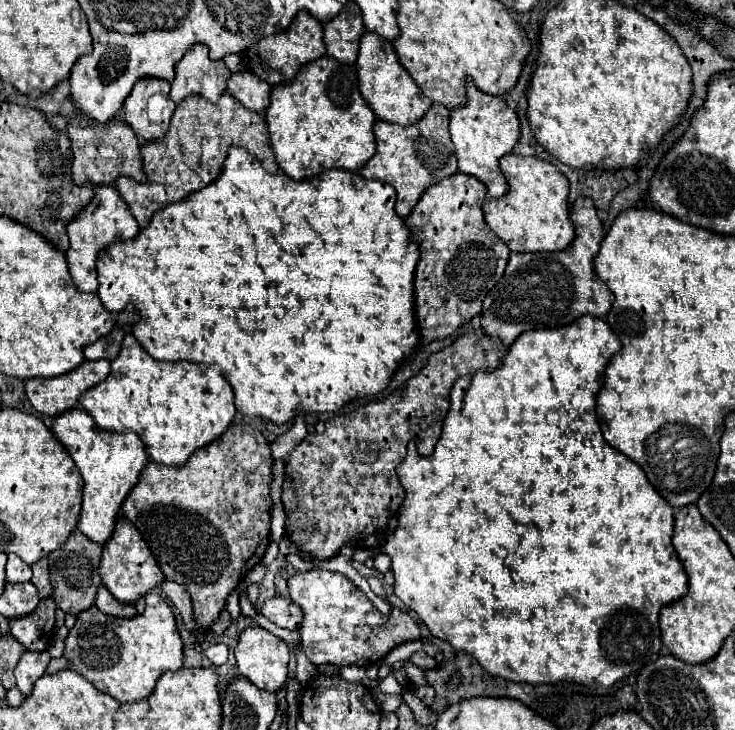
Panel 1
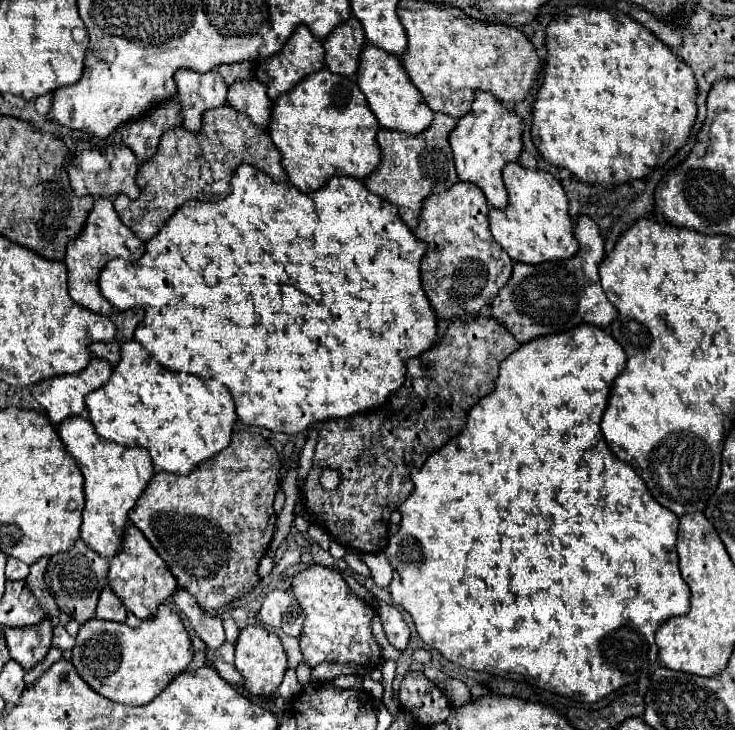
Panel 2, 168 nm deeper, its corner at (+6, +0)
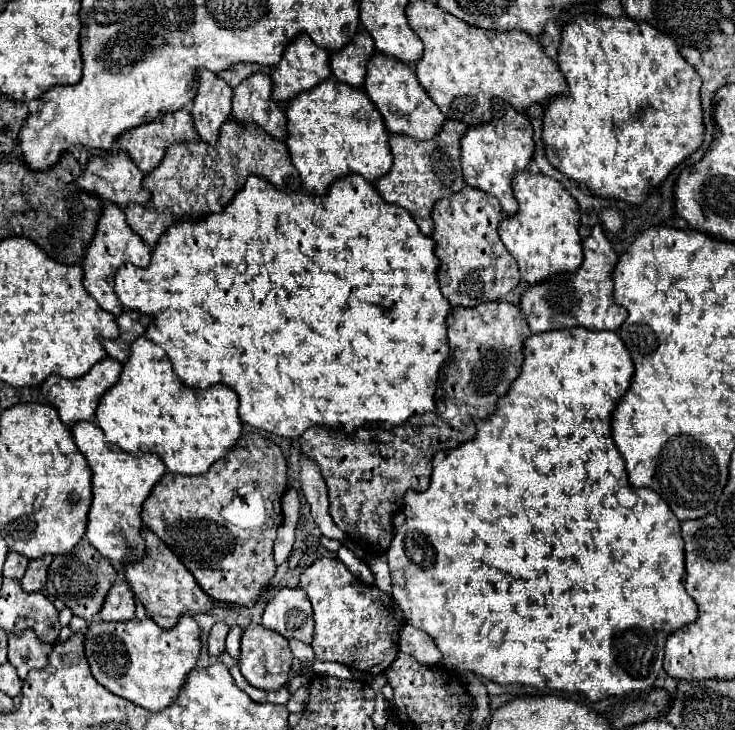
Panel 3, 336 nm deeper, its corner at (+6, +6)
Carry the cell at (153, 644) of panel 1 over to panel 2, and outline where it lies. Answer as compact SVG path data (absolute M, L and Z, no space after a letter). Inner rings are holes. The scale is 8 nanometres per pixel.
M160 604L158 612L152 618L146 618L138 628L92 618L86 624L80 624L72 648L72 664L80 678L108 700L130 706L152 702L174 676L188 668L192 656L188 632L168 604Z

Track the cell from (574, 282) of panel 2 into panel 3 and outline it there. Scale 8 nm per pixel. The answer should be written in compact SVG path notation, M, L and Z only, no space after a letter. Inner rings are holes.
M594 226L590 230L590 236L582 242L584 246L584 262L582 266L572 274L556 274L554 278L528 286L522 294L520 308L528 318L530 330L536 332L548 332L556 328L588 328L588 330L618 330L622 322L626 320L626 310L618 306L612 298L614 282L612 272L618 264L618 256L612 250L608 238L604 236L604 230L600 226Z

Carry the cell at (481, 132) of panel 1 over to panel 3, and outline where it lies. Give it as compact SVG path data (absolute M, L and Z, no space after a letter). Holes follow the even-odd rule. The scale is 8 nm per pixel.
M498 102L494 108L492 122L476 128L468 128L462 138L462 170L470 188L478 188L486 194L492 194L500 200L502 210L512 216L518 210L518 202L512 194L512 180L518 172L526 170L534 154L532 124L528 116L514 110L506 102Z

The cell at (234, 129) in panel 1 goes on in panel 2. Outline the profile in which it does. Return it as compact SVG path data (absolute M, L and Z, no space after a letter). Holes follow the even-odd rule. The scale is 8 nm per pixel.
M228 104L220 106L220 108L214 108L214 110L206 110L204 116L202 116L202 130L200 132L190 132L182 126L176 126L172 130L166 130L160 138L160 146L158 146L158 152L146 160L140 170L138 170L138 176L136 176L136 184L140 186L140 196L136 200L130 200L128 196L116 196L114 198L114 208L120 216L120 220L142 240L150 240L162 226L164 222L174 214L174 210L178 206L182 206L186 200L190 198L198 198L198 200L216 200L216 198L222 198L228 194L228 184L230 184L230 178L236 170L236 166L240 162L248 162L254 158L254 166L262 172L266 172L274 182L286 182L286 172L282 168L282 162L280 162L280 152L278 148L274 146L274 142L270 140L268 132L264 128L258 128L246 114L230 108Z

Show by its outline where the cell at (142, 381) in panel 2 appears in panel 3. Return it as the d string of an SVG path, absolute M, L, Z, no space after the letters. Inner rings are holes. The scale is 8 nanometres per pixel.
M144 336L134 340L130 358L128 362L124 362L120 380L110 388L110 392L102 396L96 410L96 422L104 430L108 442L118 444L122 450L130 454L146 454L146 452L158 454L164 460L168 472L188 474L188 476L204 474L216 460L220 460L222 456L228 454L228 450L234 448L236 440L242 434L242 420L238 416L236 392L224 384L216 384L206 390L194 390L184 386L174 374L166 354Z

